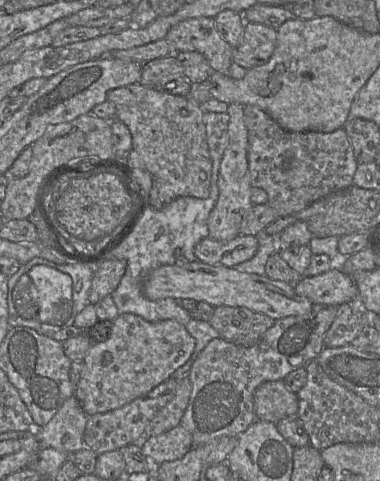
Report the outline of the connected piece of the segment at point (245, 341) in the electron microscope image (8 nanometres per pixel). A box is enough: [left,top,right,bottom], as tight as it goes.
[210,306,275,347]

